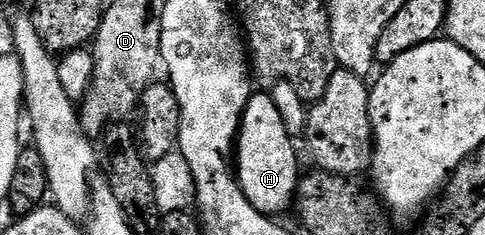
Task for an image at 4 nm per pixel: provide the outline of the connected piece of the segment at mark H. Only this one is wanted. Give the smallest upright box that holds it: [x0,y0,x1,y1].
[234,91,302,218]

